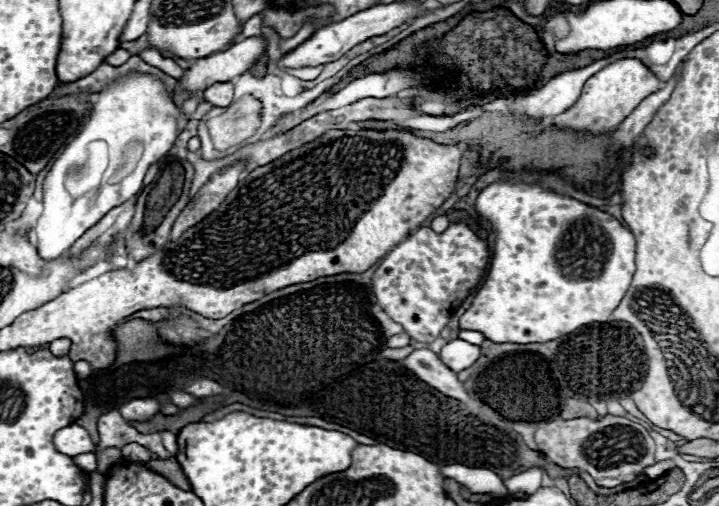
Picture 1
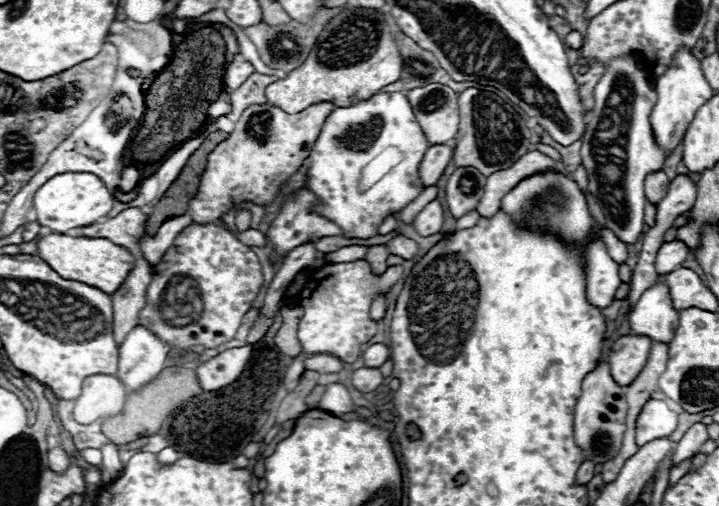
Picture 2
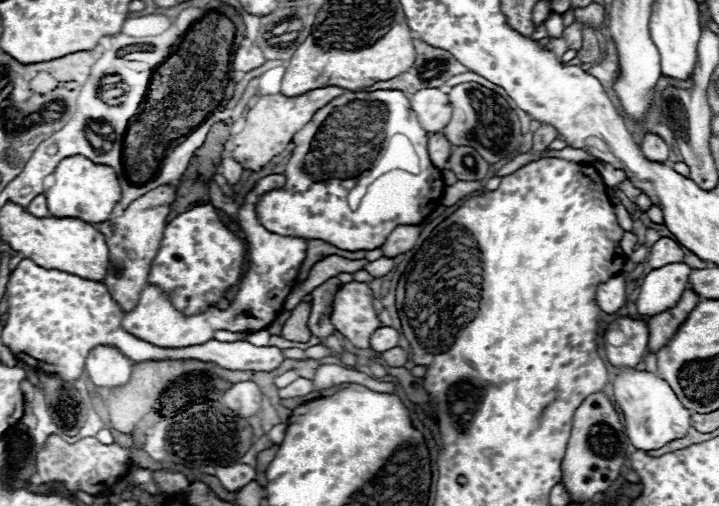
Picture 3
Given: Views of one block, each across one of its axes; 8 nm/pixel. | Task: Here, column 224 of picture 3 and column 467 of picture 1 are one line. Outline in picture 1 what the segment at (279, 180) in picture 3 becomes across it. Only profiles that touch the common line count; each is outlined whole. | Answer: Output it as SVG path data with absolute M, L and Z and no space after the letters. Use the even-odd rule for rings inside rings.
M498 180L490 186L486 186L478 200L476 200L476 212L478 216L482 216L491 226L494 233L494 255L492 256L492 264L490 264L490 272L486 276L486 282L482 284L482 288L478 290L478 294L474 296L470 308L460 316L460 328L462 330L474 330L474 332L482 332L488 340L496 342L496 344L534 344L534 342L548 342L548 340L556 340L568 332L578 330L580 326L586 324L594 324L594 322L608 322L610 314L618 308L620 300L624 298L624 292L628 290L630 282L632 282L632 274L634 274L634 248L636 248L636 240L632 236L632 232L628 228L624 228L616 218L612 218L610 214L592 208L580 200L574 200L566 194L558 194L552 192L548 188L544 188L544 184L528 184L522 180Z

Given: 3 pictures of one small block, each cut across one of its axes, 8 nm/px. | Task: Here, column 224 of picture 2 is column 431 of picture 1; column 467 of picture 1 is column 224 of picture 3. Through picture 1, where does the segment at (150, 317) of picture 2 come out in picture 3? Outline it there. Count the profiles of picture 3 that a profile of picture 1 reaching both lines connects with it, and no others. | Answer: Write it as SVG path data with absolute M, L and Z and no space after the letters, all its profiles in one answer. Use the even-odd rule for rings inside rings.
M212 204L196 206L166 224L158 256L148 274L148 284L166 292L172 306L184 316L194 316L218 304L226 292L240 282L244 262L244 242L220 222L216 208Z

